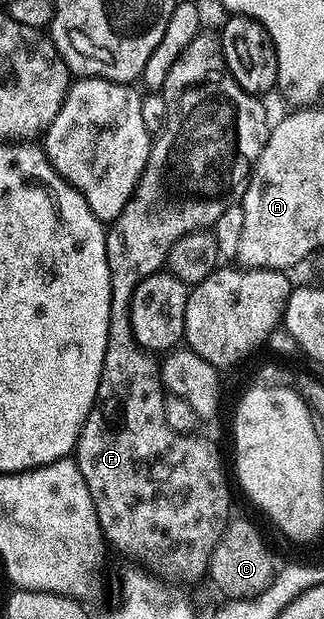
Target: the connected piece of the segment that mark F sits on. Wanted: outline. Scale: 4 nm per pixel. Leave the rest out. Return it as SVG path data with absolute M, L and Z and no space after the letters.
M201 32L198 37L194 40L190 40L190 44L186 44L186 48L180 53L178 56L178 60L174 60L174 68L170 68L170 76L166 76L166 80L164 81L162 87L162 93L164 99L166 100L166 120L164 121L164 129L159 131L158 137L153 141L152 144L152 151L150 152L150 156L148 157L148 163L146 164L146 168L142 172L142 176L138 180L138 184L134 188L134 192L130 196L130 200L126 204L126 208L122 208L122 212L118 217L116 217L113 222L107 227L105 236L104 236L104 243L106 244L106 260L108 261L108 267L110 268L110 324L108 325L108 335L106 336L106 356L102 360L102 376L98 380L98 392L96 393L96 399L94 400L94 404L90 408L90 416L87 420L84 421L84 427L80 430L80 439L76 441L76 449L74 451L74 461L78 469L81 470L81 474L84 480L86 480L86 487L89 489L90 496L93 498L94 508L97 512L98 524L101 526L101 532L104 534L105 543L109 547L112 546L116 550L121 550L124 554L145 554L148 558L156 558L156 562L158 565L161 566L164 570L169 570L172 574L181 574L182 577L185 578L186 581L192 582L195 578L204 578L208 572L208 565L210 564L210 556L214 552L214 548L218 544L218 540L222 536L222 532L224 529L227 528L229 521L230 521L230 513L228 514L228 509L232 506L232 494L228 491L228 478L230 482L230 474L224 471L224 458L220 455L220 450L218 447L215 446L214 443L211 442L208 438L196 438L197 436L193 436L192 434L176 434L174 432L174 428L170 428L170 424L166 424L166 408L164 407L164 399L166 397L166 391L164 389L164 383L160 381L160 366L158 362L155 362L153 355L149 353L149 351L143 350L138 343L134 340L134 332L132 331L132 325L130 324L130 316L128 315L128 309L130 308L130 300L134 296L134 288L138 288L138 284L142 284L142 280L146 280L146 276L150 276L151 274L158 274L161 273L165 269L166 263L168 261L168 253L170 252L170 248L173 244L179 240L182 236L186 236L190 232L194 232L195 230L207 230L213 226L215 226L216 221L218 220L218 216L222 216L222 212L226 212L226 208L230 208L231 206L237 205L243 199L244 193L246 192L246 188L248 187L248 179L252 177L252 167L255 166L256 161L260 159L260 153L262 152L262 148L266 144L266 140L268 139L268 135L270 133L270 121L268 122L268 110L266 107L263 106L261 99L254 94L248 94L245 90L240 87L233 80L232 75L228 73L228 69L226 68L226 64L224 63L224 57L222 56L222 52L220 51L220 40L219 37L215 33L208 34L208 32Z

